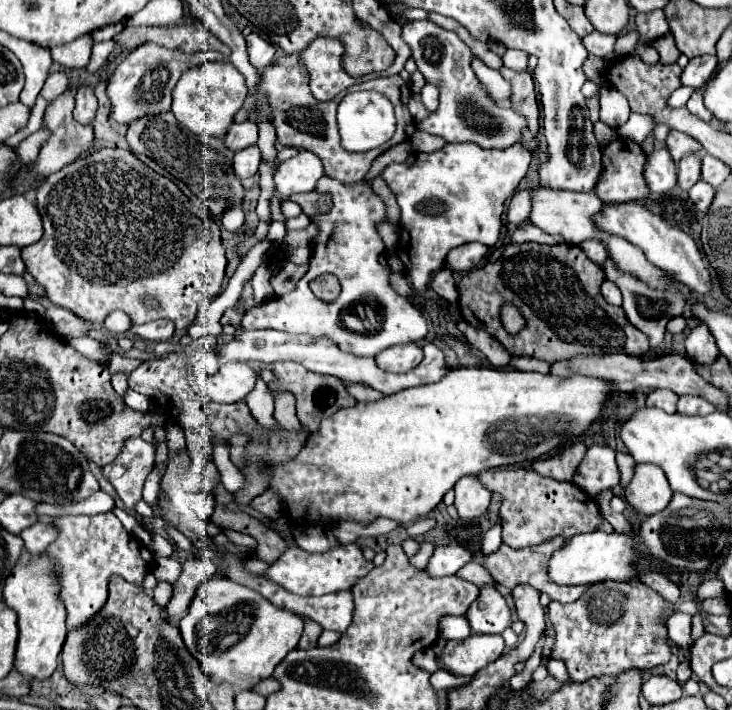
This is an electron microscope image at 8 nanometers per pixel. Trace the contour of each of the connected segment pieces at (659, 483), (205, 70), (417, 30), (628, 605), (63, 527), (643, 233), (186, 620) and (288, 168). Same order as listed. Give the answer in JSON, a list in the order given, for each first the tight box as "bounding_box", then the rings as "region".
[{"bounding_box":[624,463,672,517],"region":[[[636,463],[634,477],[624,489],[624,499],[644,517],[662,511],[670,499],[672,489],[662,469],[652,463]]]},{"bounding_box":[172,63,248,137],"region":[[[204,63],[188,69],[174,89],[172,113],[192,133],[202,137],[224,137],[234,123],[234,115],[242,109],[248,95],[244,77],[232,63]]]},{"bounding_box":[402,21,528,149],"region":[[[406,21],[402,25],[402,39],[412,49],[412,57],[426,83],[440,91],[438,109],[426,117],[418,129],[438,135],[448,143],[476,143],[482,149],[508,149],[522,141],[522,131],[528,127],[526,119],[518,115],[518,111],[502,109],[490,99],[470,67],[474,59],[470,47],[460,41],[456,33],[442,29],[432,21]]]},{"bounding_box":[548,579,672,683],"region":[[[632,579],[632,583],[594,583],[584,593],[584,599],[568,605],[552,601],[548,611],[556,631],[552,659],[566,663],[570,681],[574,683],[602,675],[614,677],[624,669],[652,669],[668,663],[672,655],[666,643],[666,621],[672,615],[672,605],[638,579]]]},{"bounding_box":[46,513,152,627],"region":[[[112,513],[58,517],[54,523],[60,527],[60,537],[46,549],[46,555],[50,555],[60,567],[60,597],[64,599],[70,627],[78,627],[100,611],[104,599],[108,599],[110,575],[120,575],[126,581],[142,585],[144,575],[152,569],[152,553],[142,545],[142,541],[128,533]]]},{"bounding_box":[592,203,710,295],"region":[[[604,203],[602,209],[596,215],[592,215],[592,223],[596,225],[596,229],[600,229],[608,235],[622,237],[622,239],[630,241],[632,245],[640,247],[650,263],[654,263],[656,267],[660,267],[664,271],[672,271],[692,291],[698,291],[702,295],[710,291],[710,275],[708,275],[708,269],[702,261],[702,255],[700,255],[694,239],[688,233],[684,233],[682,229],[666,225],[666,221],[662,217],[650,213],[650,209],[644,207],[642,203],[616,203],[616,205]]]},{"bounding_box":[178,577,304,691],"region":[[[216,577],[216,579],[208,579],[208,583],[202,583],[196,591],[196,597],[192,599],[192,605],[186,617],[182,617],[178,627],[188,651],[200,661],[204,675],[218,685],[228,683],[240,691],[250,691],[262,679],[272,677],[276,665],[292,649],[296,649],[298,639],[304,631],[304,623],[296,613],[274,607],[260,593],[244,585],[232,583],[228,577]]]},{"bounding_box":[276,149,324,197],"region":[[[300,149],[300,153],[288,161],[282,161],[276,175],[276,191],[290,197],[292,193],[308,193],[316,189],[318,179],[324,175],[324,167],[318,155],[312,151]]]}]

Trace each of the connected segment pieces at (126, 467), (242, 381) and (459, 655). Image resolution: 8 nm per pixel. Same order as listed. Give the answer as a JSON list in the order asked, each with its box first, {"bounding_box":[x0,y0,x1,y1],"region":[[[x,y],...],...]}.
[{"bounding_box":[102,437,154,509],"region":[[[130,437],[118,457],[102,467],[102,473],[114,485],[126,507],[134,509],[134,505],[142,499],[142,487],[152,467],[154,447],[142,437]]]},{"bounding_box":[198,363,258,403],"region":[[[226,363],[220,365],[216,375],[198,381],[200,389],[216,403],[236,403],[242,401],[256,385],[258,373],[246,363]]]},{"bounding_box":[438,635,504,675],"region":[[[470,635],[462,641],[448,641],[438,663],[458,675],[474,675],[504,653],[502,635]]]}]

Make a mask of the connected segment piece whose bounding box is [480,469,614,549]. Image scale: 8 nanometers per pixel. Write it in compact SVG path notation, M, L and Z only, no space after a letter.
M526 469L484 471L480 473L480 479L490 491L500 491L500 495L504 495L500 519L504 523L504 543L510 547L530 547L556 535L564 535L568 539L578 533L614 531L612 525L600 515L600 511L596 511L596 499L580 491L580 487L574 483L542 477L536 471Z

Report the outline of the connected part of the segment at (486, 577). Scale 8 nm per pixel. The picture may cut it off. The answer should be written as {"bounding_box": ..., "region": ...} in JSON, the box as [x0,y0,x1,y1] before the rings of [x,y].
{"bounding_box":[456,561,496,587],"region":[[[470,561],[468,565],[464,565],[456,575],[462,577],[462,579],[466,579],[466,581],[470,581],[470,583],[474,583],[474,585],[478,585],[478,587],[482,587],[486,583],[492,585],[492,587],[496,587],[496,581],[492,579],[492,575],[482,565],[478,565],[476,561]]]}

